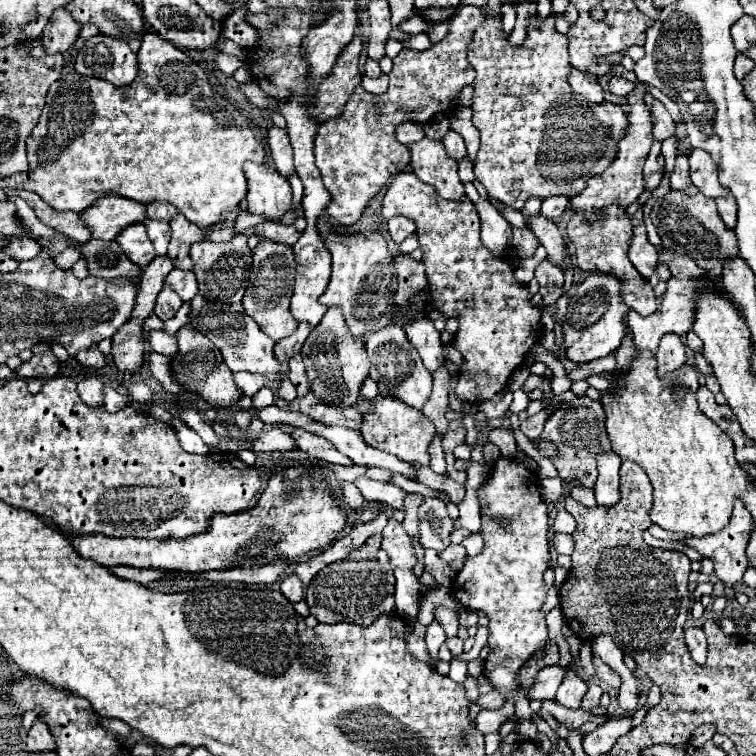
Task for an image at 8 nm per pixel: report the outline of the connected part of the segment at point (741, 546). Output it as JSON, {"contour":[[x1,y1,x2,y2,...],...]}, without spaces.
{"contour":[[737,499,734,503,734,515,730,517,730,523,718,531,718,535,706,535,702,539,698,537,692,537,692,539,686,539,684,543,692,549,696,549,702,557,710,557,714,561,714,573,728,585,732,587,736,581,742,579,746,567,748,567,748,557,746,557,746,543,750,539,750,533,752,533,752,516,746,509,745,505]]}

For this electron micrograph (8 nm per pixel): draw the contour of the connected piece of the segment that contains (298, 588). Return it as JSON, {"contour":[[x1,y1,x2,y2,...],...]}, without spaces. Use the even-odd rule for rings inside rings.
{"contour":[[292,573,288,577,284,577,284,581,280,585,280,591,282,591,282,595,286,595,286,599,290,603,298,603,298,599,304,599,304,587,302,587,300,579]]}

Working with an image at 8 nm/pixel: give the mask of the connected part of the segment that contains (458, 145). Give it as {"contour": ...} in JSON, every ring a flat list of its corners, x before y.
{"contour":[[450,129,450,131,444,135,442,143,444,143,444,147,446,147,446,151,448,151,450,157,454,157,454,159,462,159,462,157,466,155,464,139,462,139,462,135,458,135,456,131]]}

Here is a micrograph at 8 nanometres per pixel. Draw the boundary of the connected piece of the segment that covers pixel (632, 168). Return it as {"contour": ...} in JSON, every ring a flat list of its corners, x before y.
{"contour":[[638,83,636,89,626,97,628,99,628,107,630,107,630,113,628,113,630,127,626,129,626,135,618,143,618,159,614,159,614,163,610,163,610,167,606,167,606,171,602,171,602,175,590,177,588,183,586,183,586,189,580,195,576,195,576,197,570,199,574,211,576,213,584,213,590,221,598,219,594,215,594,209,602,209,602,207,612,205,612,203,618,203,620,207,628,207,646,189,646,181,644,181,644,175,642,175,642,167,644,167,646,155,650,153,650,147,654,143,654,137,652,137,654,117,652,117,650,109,644,103,646,93,648,93,646,85]]}

